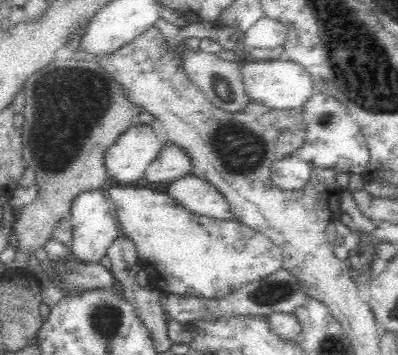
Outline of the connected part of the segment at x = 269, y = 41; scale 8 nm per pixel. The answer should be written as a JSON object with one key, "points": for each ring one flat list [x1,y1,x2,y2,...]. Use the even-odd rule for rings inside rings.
{"points":[[263,16,257,19,247,31,244,31,242,47,245,49,275,47,275,45,282,45,288,34,288,27,284,23]]}

